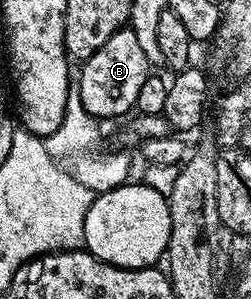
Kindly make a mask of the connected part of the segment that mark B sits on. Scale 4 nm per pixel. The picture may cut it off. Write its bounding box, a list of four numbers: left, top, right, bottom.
[77,27,149,119]

